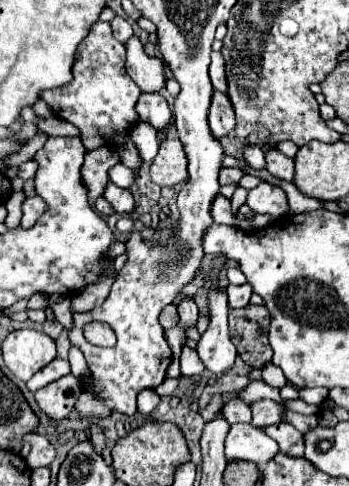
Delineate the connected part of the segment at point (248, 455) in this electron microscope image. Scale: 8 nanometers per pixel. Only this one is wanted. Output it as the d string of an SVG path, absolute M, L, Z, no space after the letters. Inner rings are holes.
M251 423L231 425L225 439L225 457L229 461L251 461L257 467L263 467L263 463L273 459L275 453L279 453L277 443L259 427Z

